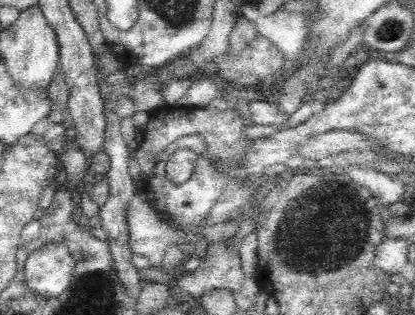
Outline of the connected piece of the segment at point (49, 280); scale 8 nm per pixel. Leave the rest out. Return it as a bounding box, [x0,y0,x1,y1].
[24,242,75,298]

